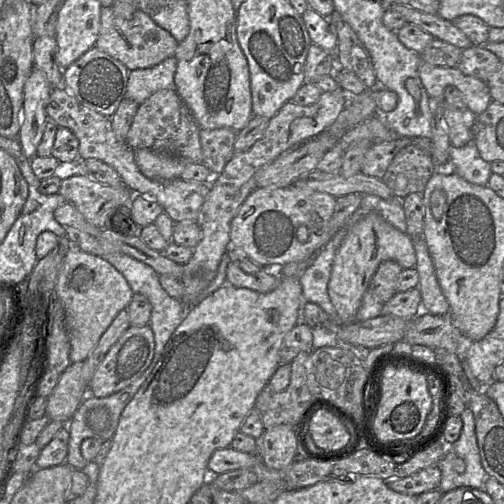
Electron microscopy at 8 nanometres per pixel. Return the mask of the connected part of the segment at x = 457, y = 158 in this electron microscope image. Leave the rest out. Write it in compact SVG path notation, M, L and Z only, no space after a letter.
M475 139L462 147L450 146L449 169L469 183L484 186L493 173L491 163L480 157Z

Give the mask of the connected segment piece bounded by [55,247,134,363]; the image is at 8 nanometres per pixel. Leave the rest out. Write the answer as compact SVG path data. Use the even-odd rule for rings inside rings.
M70 248L63 260L55 296L65 312L71 363L84 362L118 313L127 308L134 292L125 277L103 257Z

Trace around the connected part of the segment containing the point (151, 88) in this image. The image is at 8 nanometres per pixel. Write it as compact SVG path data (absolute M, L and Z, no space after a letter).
M169 57L155 66L129 71L125 98L140 105L159 90L175 90L176 68L177 60Z

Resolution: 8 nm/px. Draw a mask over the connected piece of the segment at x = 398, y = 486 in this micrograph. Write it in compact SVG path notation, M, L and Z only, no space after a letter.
M437 465L423 468L404 478L384 480L387 486L398 493L420 495L423 492L439 488L441 471Z

